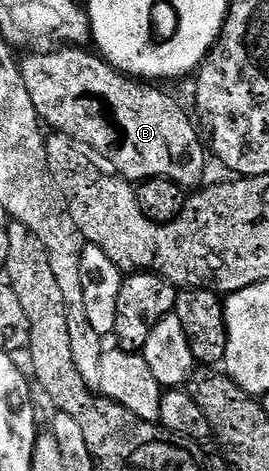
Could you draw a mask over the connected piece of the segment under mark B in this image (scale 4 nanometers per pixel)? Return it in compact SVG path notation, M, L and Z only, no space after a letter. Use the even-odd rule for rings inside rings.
M59 46L54 50L32 51L27 54L31 56L21 60L19 72L23 75L25 90L29 90L29 98L33 98L33 106L40 121L48 129L56 128L72 136L75 139L72 141L86 146L92 153L100 152L115 167L112 169L125 180L142 182L152 178L166 178L183 185L184 189L194 189L195 176L203 172L205 144L201 136L199 141L198 134L191 129L191 120L183 113L182 106L169 93L162 92L159 89L162 87L140 82L112 68L94 51L83 51L87 50L79 46Z

